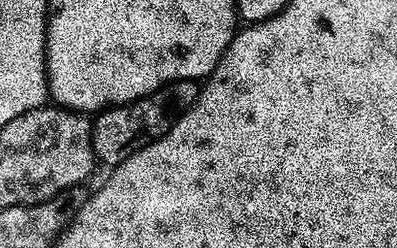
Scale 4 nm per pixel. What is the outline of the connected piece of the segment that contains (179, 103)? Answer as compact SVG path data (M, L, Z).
M178 80L128 104L117 104L114 108L103 109L94 117L91 126L96 161L100 165L117 165L137 150L149 146L157 138L164 136L175 125L175 120L194 106L199 96L199 89L200 85L196 81Z

